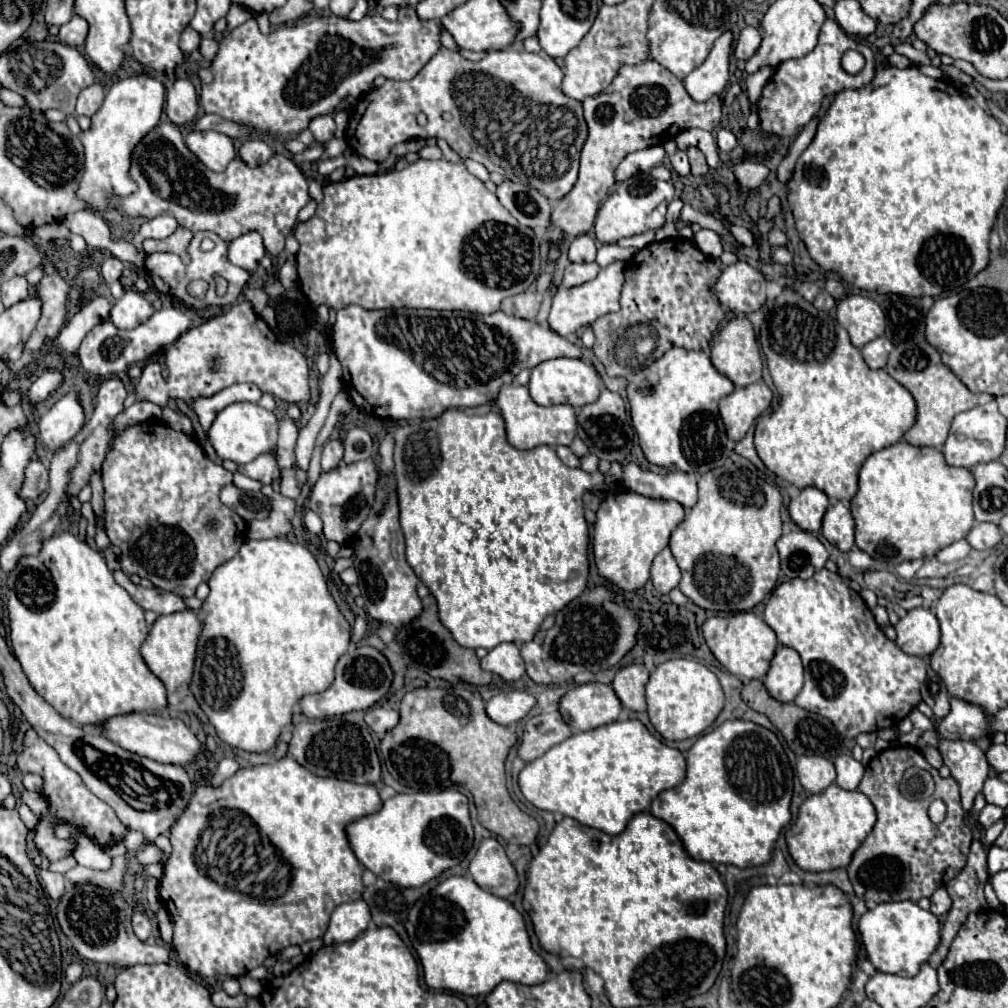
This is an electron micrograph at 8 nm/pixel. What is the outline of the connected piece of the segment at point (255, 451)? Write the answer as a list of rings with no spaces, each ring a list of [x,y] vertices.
[[[233,403],[227,405],[213,421],[213,425],[207,431],[207,437],[213,445],[213,449],[217,451],[219,459],[231,459],[237,465],[249,463],[255,457],[259,457],[261,453],[267,451],[275,451],[275,443],[277,443],[277,417],[259,407],[257,403]]]

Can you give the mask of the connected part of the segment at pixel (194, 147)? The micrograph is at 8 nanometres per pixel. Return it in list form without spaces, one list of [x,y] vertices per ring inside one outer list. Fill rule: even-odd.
[[[191,131],[187,135],[187,147],[203,161],[203,165],[215,171],[223,171],[235,157],[233,139],[219,131]]]

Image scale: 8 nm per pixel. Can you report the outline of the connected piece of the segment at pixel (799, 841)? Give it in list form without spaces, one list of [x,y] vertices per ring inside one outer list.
[[[829,785],[823,793],[809,795],[803,801],[797,821],[785,831],[785,841],[789,855],[803,871],[831,871],[851,863],[853,853],[871,833],[873,825],[875,807],[863,793],[839,789],[839,785]]]

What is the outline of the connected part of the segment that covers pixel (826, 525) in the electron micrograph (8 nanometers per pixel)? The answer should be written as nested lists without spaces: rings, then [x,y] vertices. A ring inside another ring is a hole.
[[[833,503],[833,505],[829,505],[829,509],[823,517],[821,535],[837,549],[849,551],[855,545],[853,527],[855,527],[855,523],[853,523],[851,511],[843,503]]]

